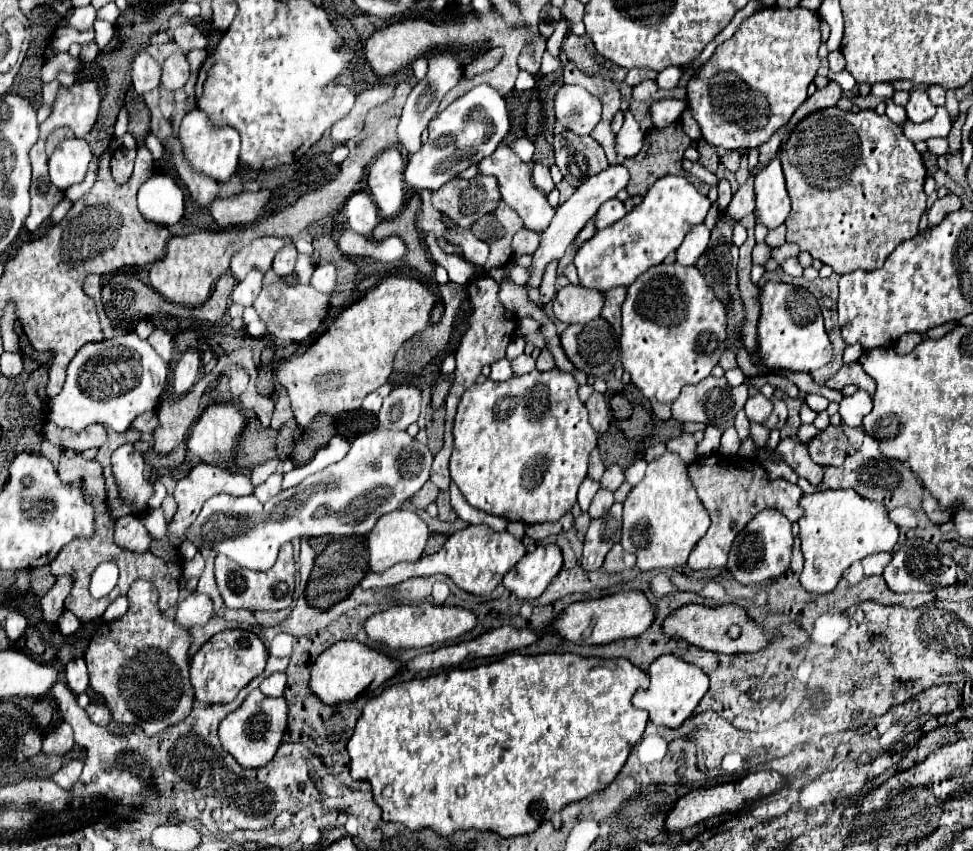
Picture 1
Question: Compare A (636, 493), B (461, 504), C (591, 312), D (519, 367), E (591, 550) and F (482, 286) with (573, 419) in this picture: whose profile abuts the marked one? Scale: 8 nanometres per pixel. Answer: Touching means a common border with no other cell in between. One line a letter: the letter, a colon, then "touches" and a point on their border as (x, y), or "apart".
A: apart
B: touches (475, 505)
C: apart
D: touches (525, 373)
E: apart
F: touches (463, 393)

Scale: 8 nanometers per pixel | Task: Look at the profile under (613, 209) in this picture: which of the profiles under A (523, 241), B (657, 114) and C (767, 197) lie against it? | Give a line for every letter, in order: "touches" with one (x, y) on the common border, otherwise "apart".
A: apart
B: apart
C: apart

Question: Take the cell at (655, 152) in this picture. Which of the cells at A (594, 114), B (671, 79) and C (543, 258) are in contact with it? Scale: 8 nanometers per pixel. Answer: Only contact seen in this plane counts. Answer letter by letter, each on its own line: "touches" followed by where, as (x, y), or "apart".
A: apart
B: apart
C: touches (629, 174)

